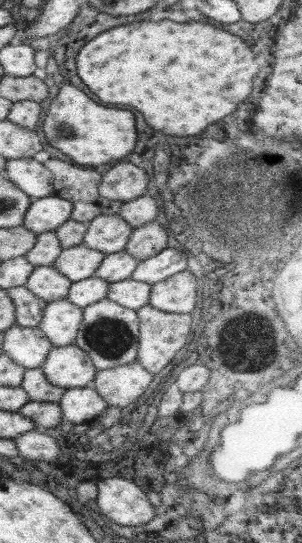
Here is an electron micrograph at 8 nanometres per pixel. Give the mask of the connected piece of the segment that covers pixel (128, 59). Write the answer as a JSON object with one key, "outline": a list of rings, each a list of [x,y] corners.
{"outline":[[[166,18],[163,21],[139,21],[139,23],[129,23],[129,25],[121,25],[121,27],[113,27],[109,31],[103,31],[101,35],[91,39],[79,50],[76,57],[78,76],[99,97],[99,101],[109,103],[109,105],[135,107],[145,117],[145,121],[149,121],[149,125],[153,125],[153,129],[161,129],[161,133],[177,133],[179,137],[181,137],[181,133],[201,133],[201,129],[205,129],[205,125],[211,125],[213,121],[219,121],[221,117],[225,117],[225,115],[233,113],[233,109],[237,109],[237,105],[249,95],[249,89],[253,87],[253,79],[259,73],[259,67],[255,63],[253,51],[237,35],[231,35],[229,31],[217,29],[204,21],[201,23],[190,19],[188,21],[189,23],[175,23],[175,21],[169,21]]]}

